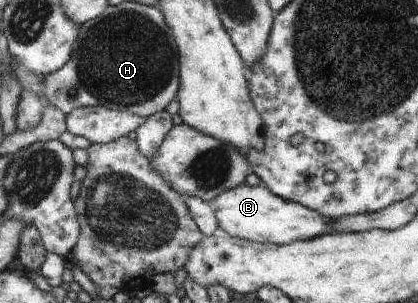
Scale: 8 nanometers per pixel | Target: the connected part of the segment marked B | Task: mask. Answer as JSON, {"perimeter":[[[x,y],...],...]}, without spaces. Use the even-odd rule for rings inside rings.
{"perimeter":[[[248,183],[218,195],[212,201],[212,207],[222,234],[278,246],[329,234],[336,221],[275,195],[267,186],[250,186]]]}

